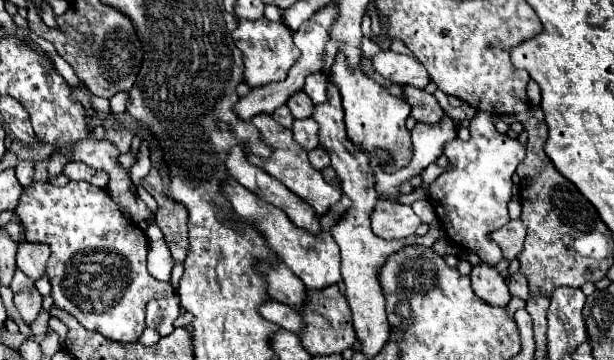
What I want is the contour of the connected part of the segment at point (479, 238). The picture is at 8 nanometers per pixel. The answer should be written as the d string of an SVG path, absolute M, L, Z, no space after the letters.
M478 112L472 122L470 122L470 140L462 142L460 138L454 138L450 142L444 144L442 148L444 156L448 158L448 168L444 174L440 174L432 184L430 184L430 204L436 210L436 216L440 218L448 238L460 246L462 250L472 250L476 252L486 264L498 264L502 260L502 252L498 248L498 244L490 238L490 234L498 228L502 228L504 224L510 222L508 218L508 202L512 198L512 174L516 170L516 166L524 160L526 148L518 142L503 136L494 128L492 118L488 112Z

